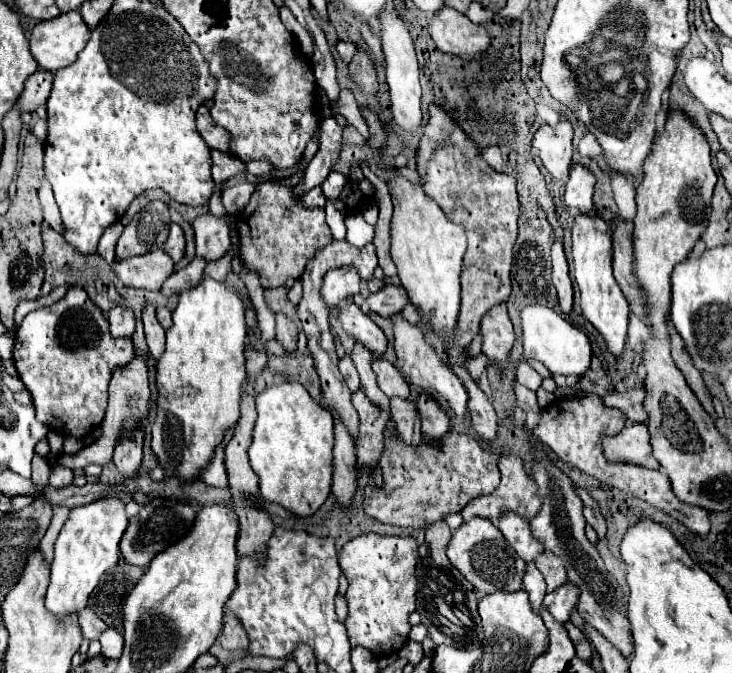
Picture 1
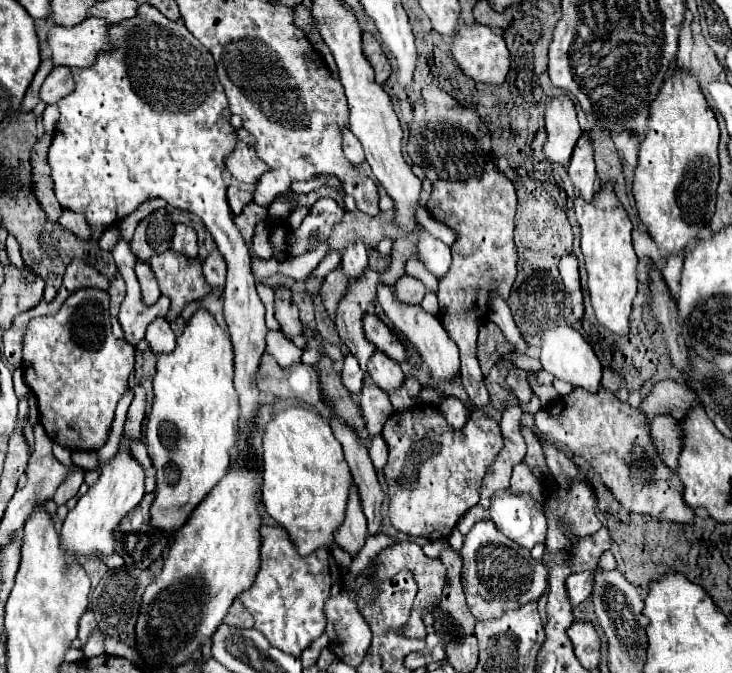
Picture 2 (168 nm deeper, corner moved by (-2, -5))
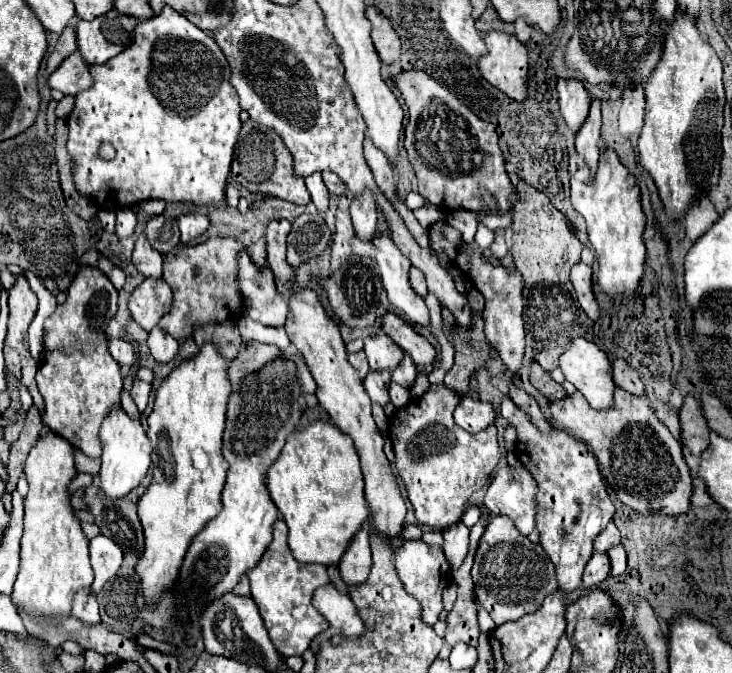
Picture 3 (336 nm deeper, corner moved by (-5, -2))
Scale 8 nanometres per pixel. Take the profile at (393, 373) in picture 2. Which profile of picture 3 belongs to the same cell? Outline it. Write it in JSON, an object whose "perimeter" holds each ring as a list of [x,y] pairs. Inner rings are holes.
{"perimeter":[[[370,333],[364,339],[364,353],[368,357],[370,369],[396,369],[404,351],[388,339],[386,333]]]}

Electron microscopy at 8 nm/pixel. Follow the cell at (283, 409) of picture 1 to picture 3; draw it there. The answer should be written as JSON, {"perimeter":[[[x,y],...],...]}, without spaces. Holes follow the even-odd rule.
{"perimeter":[[[314,421],[294,431],[266,475],[268,491],[288,525],[288,545],[300,563],[338,565],[354,535],[368,519],[364,477],[352,439],[332,423]]]}

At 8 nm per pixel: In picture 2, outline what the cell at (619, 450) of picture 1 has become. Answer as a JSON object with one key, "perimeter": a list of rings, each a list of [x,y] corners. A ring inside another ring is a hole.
{"perimeter":[[[655,418],[649,422],[649,432],[651,432],[651,442],[663,460],[663,464],[675,472],[677,466],[677,454],[681,450],[681,438],[679,438],[679,426],[675,418]]]}

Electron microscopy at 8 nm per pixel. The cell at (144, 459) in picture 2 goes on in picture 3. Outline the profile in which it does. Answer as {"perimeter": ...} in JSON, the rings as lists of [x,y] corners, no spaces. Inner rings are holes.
{"perimeter":[[[123,390],[121,393],[121,404],[122,408],[124,409],[124,411],[126,411],[126,413],[128,413],[128,416],[131,419],[140,419],[140,412],[138,411],[134,400],[132,399],[131,395],[125,390]]]}

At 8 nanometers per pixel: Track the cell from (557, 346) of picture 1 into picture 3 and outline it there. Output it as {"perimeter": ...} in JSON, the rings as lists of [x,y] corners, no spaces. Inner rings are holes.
{"perimeter":[[[576,337],[568,343],[568,349],[560,357],[560,369],[566,375],[566,379],[586,397],[590,407],[598,411],[606,411],[614,405],[614,381],[612,381],[612,367],[606,357],[606,353],[594,345],[592,341],[586,341],[584,337]]]}

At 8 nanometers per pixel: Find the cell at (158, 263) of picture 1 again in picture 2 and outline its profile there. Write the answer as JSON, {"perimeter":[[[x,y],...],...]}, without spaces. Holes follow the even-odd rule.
{"perimeter":[[[175,250],[153,256],[149,262],[161,294],[171,298],[171,320],[181,314],[183,306],[203,298],[211,292],[211,286],[201,274],[201,262],[197,258],[185,258]]]}

